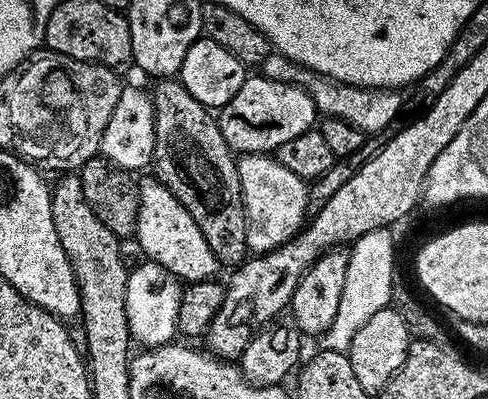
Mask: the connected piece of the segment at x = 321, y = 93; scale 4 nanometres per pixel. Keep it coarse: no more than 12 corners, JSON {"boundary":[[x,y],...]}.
{"boundary":[[275,50],[267,80],[298,86],[324,118],[366,134],[401,115],[395,88],[359,88]]}

